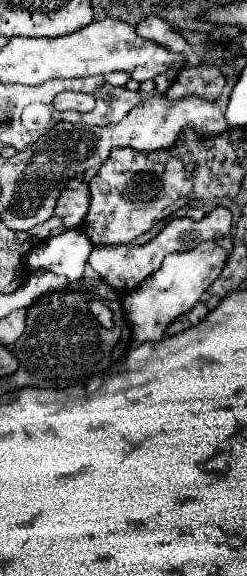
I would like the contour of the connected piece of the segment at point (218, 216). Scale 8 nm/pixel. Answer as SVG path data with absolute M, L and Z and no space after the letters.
M217 206L209 214L205 214L205 218L201 218L199 222L195 222L191 218L175 218L175 220L171 220L151 242L147 242L143 246L123 244L123 246L99 246L99 248L93 248L93 252L89 256L89 264L93 266L93 270L97 270L101 274L101 278L111 288L115 288L115 290L133 290L141 280L145 280L155 270L159 270L159 266L161 266L161 262L163 262L163 258L167 254L191 250L201 242L219 240L219 238L227 236L229 232L231 232L231 212L227 208L223 208L223 206Z

